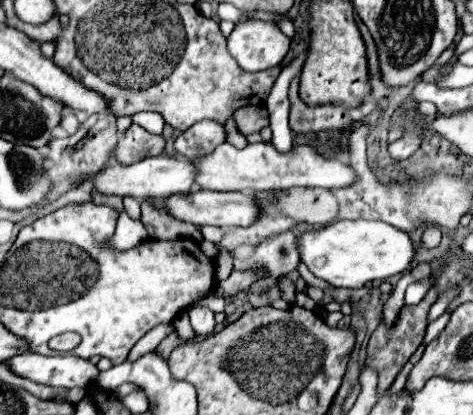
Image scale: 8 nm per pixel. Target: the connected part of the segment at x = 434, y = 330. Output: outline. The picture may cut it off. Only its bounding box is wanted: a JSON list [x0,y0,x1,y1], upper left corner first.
[424,312,450,346]

